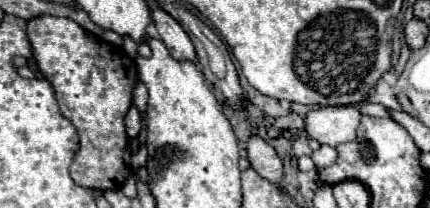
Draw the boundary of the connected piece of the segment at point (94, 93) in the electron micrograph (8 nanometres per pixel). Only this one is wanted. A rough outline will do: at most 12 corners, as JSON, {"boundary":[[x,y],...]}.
{"boundary":[[70,18],[28,20],[40,72],[78,130],[72,180],[118,190],[138,82],[122,48]]}

